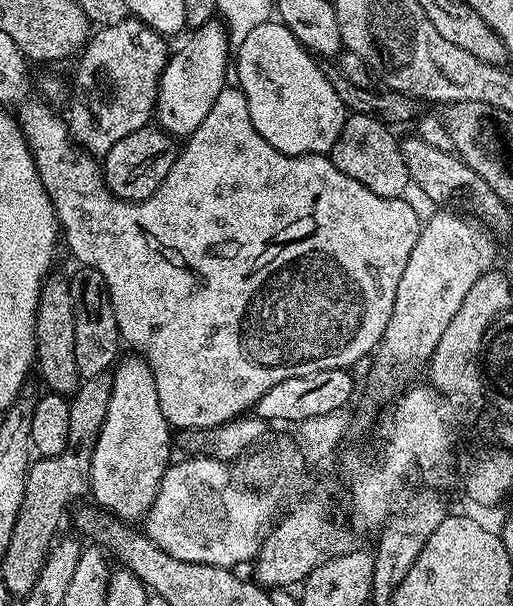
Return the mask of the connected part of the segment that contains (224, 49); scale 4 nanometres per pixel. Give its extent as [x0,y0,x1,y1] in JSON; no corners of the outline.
[155,22,230,137]

